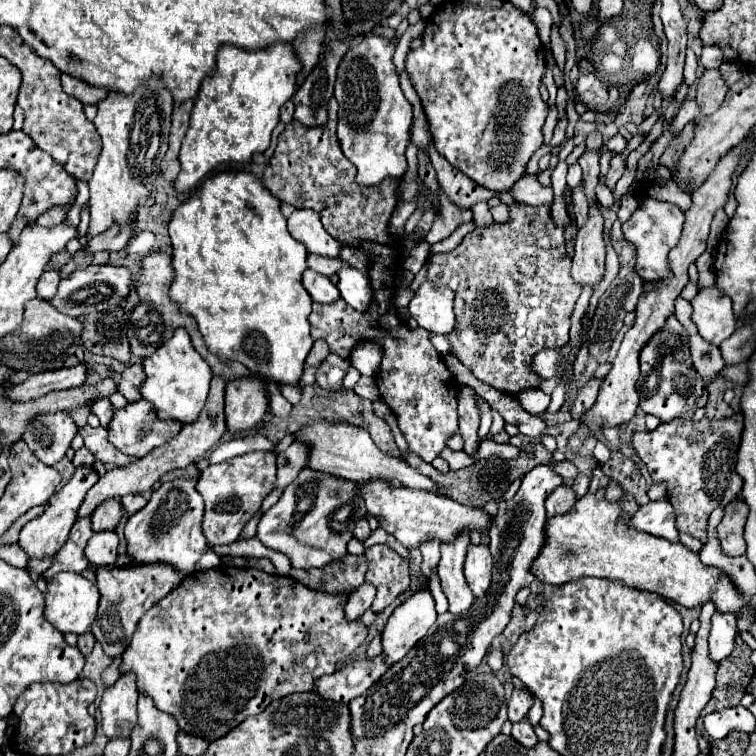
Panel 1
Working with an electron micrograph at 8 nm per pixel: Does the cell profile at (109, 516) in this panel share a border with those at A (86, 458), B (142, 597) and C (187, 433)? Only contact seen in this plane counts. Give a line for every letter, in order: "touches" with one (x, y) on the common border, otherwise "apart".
A: apart
B: apart
C: touches (101, 503)

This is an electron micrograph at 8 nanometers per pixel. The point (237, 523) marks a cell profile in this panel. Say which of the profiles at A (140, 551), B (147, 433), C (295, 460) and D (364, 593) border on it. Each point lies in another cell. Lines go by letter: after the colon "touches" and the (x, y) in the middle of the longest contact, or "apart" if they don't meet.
A: touches (203, 513)
B: apart
C: touches (276, 472)
D: apart

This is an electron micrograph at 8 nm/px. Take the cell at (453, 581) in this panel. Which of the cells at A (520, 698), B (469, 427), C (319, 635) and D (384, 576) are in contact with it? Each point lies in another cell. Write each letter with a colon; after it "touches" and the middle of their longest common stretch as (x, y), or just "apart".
A: apart
B: apart
C: apart
D: apart

